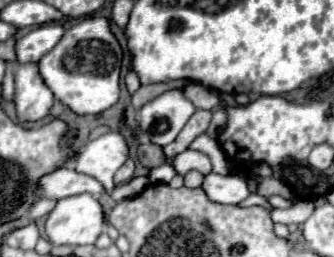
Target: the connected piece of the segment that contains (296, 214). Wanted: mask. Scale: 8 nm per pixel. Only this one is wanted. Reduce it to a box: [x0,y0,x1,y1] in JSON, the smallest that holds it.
[270,200,314,224]

